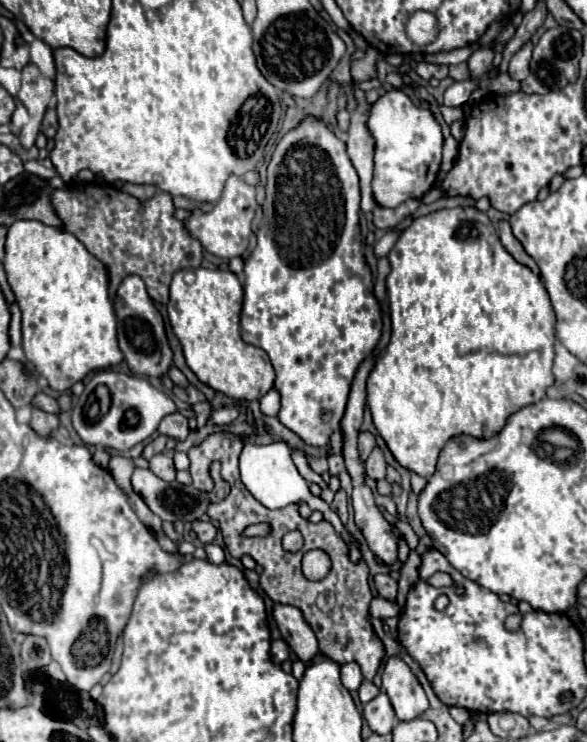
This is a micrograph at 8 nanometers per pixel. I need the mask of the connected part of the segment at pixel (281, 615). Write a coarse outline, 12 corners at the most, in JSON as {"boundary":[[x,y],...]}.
{"boundary":[[275,603],[283,641],[303,663],[319,651],[297,607]]}

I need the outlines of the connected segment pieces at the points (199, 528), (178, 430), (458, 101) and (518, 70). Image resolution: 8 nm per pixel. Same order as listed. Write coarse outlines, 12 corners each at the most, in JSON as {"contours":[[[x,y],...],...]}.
{"contours":[[[195,521],[193,531],[203,543],[211,543],[217,535],[213,523]],[[169,413],[159,423],[159,433],[183,441],[189,435],[187,417]],[[459,81],[445,89],[443,105],[467,103],[479,81]],[[531,41],[509,61],[509,75],[523,81],[529,75]]]}

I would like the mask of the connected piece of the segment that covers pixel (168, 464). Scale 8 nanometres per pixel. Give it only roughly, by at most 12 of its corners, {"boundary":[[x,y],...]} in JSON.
{"boundary":[[165,453],[149,459],[149,469],[163,481],[175,481],[173,459]]}

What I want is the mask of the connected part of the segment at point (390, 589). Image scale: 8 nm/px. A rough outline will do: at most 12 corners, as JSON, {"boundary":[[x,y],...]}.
{"boundary":[[387,573],[373,575],[375,589],[381,597],[395,599],[397,581]]}

